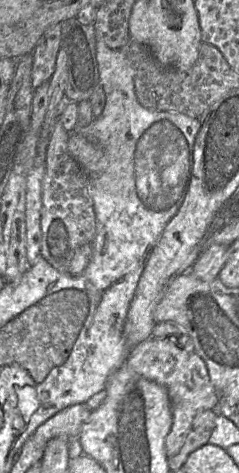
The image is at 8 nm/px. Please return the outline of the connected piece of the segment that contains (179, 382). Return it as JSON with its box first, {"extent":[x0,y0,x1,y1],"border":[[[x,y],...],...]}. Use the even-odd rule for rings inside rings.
{"extent":[124,338,220,457],"border":[[[149,338],[137,344],[124,365],[163,386],[169,396],[173,422],[165,440],[167,457],[176,455],[200,412],[218,407],[220,396],[210,381],[205,362],[194,351],[186,352],[166,338]]]}

